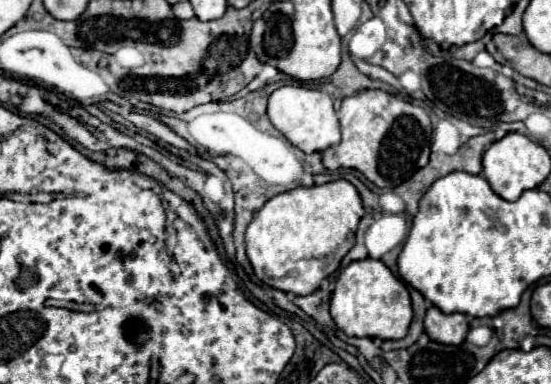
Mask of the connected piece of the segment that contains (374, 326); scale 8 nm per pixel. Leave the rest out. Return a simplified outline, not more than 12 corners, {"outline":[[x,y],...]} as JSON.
{"outline":[[379,259],[349,263],[331,317],[349,337],[403,339],[407,285]]}

